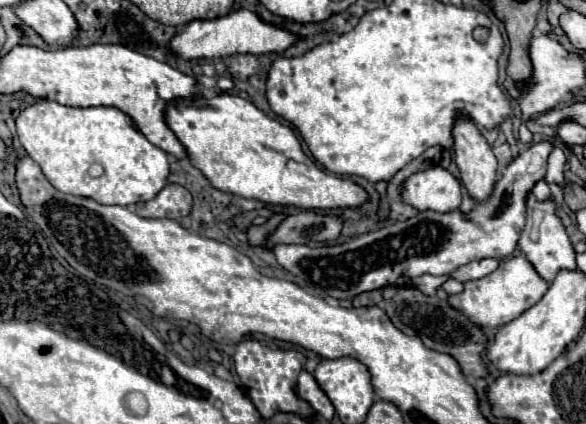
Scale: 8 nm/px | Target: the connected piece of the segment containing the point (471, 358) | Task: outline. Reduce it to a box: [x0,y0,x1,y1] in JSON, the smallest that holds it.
[352,287,486,377]

